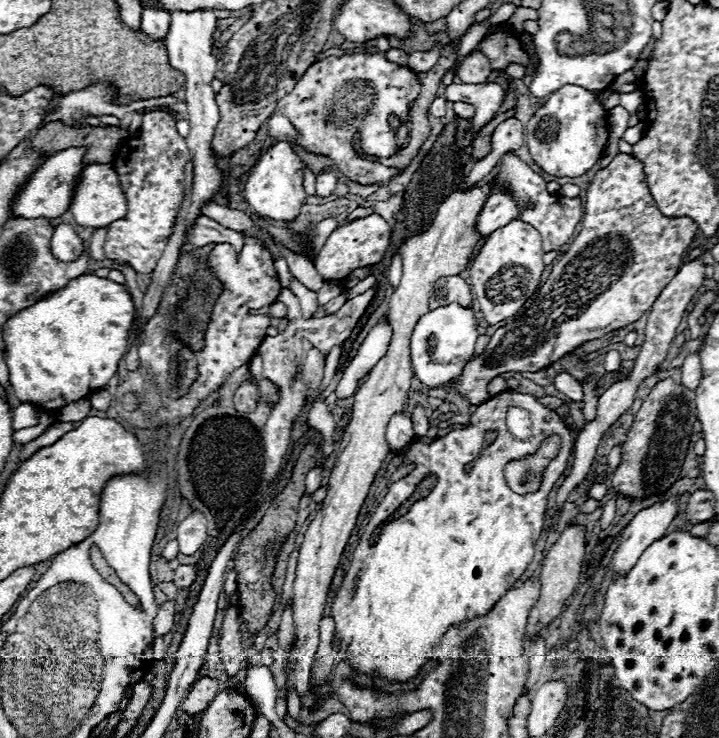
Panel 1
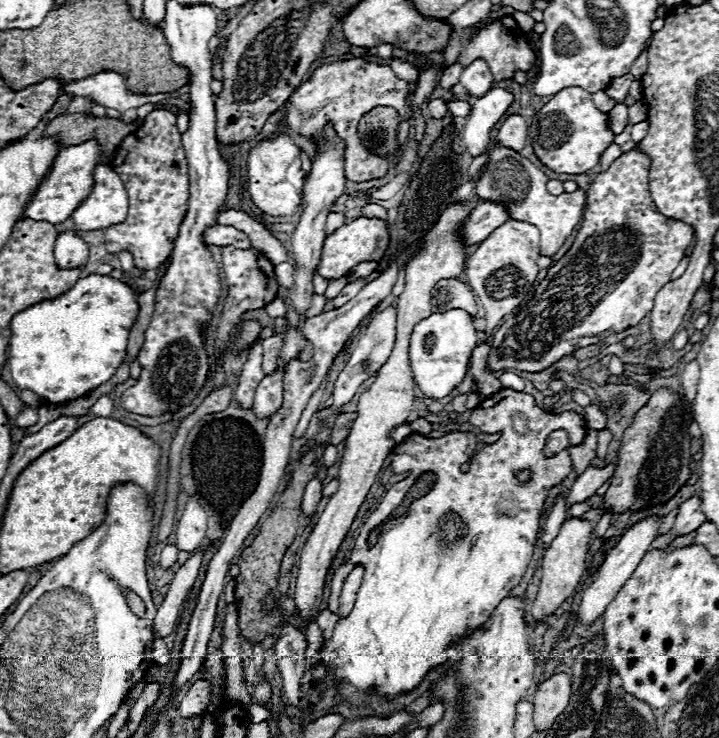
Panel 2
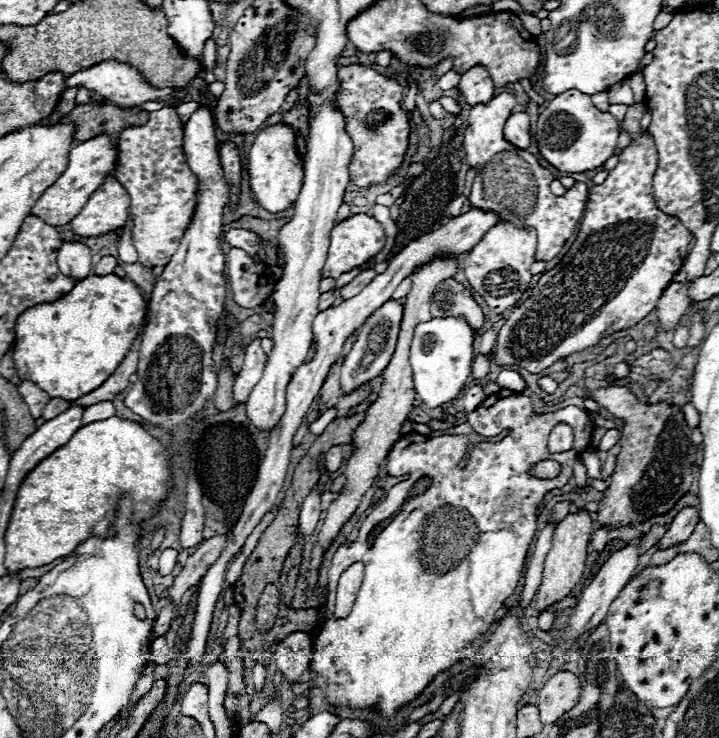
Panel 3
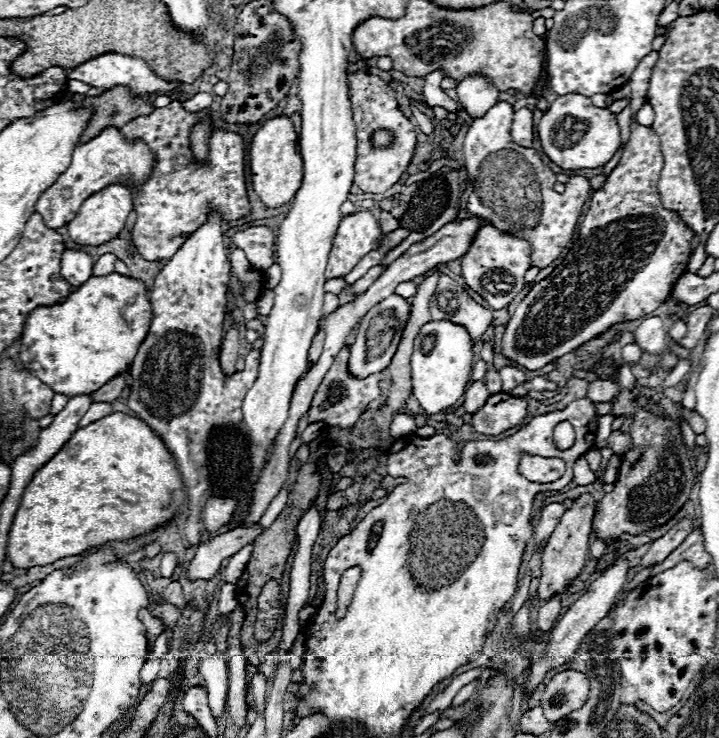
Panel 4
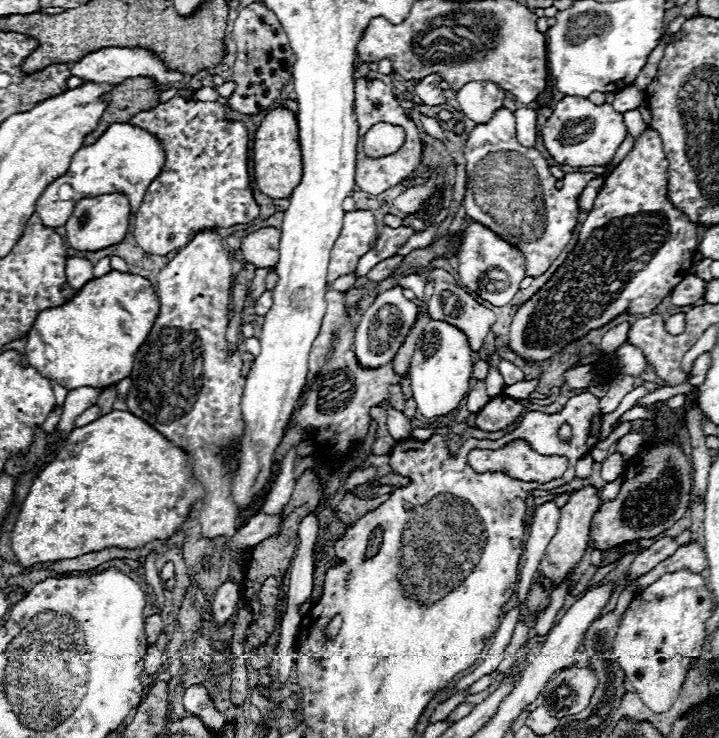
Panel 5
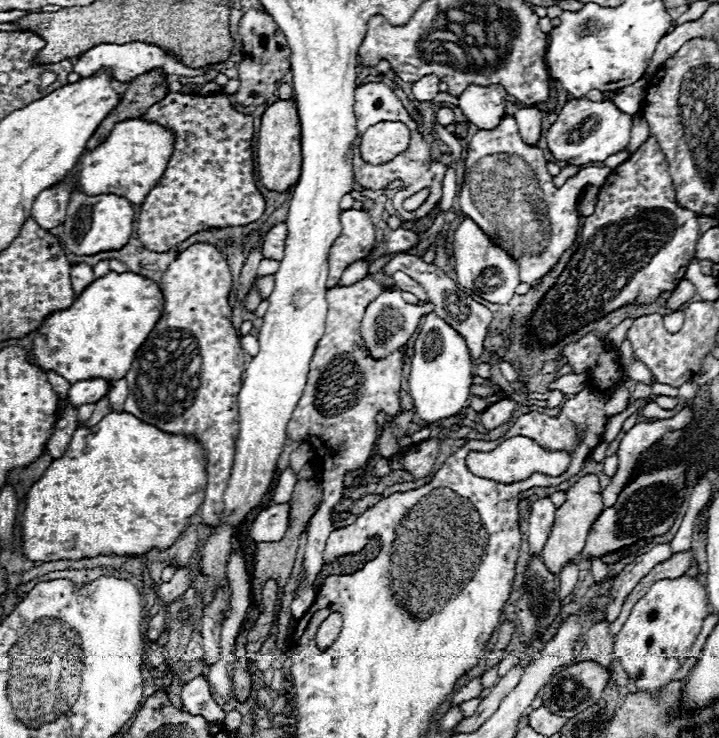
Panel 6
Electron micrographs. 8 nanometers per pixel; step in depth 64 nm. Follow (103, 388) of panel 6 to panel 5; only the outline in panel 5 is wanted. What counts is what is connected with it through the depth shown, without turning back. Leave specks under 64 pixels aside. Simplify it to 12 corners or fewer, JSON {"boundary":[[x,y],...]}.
{"boundary":[[80,386],[68,392],[58,430],[66,436],[74,420],[94,406],[102,388]]}

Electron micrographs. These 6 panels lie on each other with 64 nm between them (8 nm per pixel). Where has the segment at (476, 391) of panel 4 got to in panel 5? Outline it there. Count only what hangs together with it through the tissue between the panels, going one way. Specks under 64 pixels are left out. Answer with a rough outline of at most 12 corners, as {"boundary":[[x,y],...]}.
{"boundary":[[484,382],[472,386],[466,396],[466,408],[480,412],[490,396],[486,394]]}

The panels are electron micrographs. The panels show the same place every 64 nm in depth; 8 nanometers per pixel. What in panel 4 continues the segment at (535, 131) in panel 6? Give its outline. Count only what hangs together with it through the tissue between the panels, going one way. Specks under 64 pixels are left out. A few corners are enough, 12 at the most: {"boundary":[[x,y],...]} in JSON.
{"boundary":[[528,108],[514,112],[512,140],[530,148],[534,122]]}

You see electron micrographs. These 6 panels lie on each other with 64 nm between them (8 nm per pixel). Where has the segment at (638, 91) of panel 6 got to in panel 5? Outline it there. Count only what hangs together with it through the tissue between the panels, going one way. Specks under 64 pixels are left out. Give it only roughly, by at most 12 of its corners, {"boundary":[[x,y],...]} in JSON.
{"boundary":[[636,86],[614,94],[612,108],[628,112],[644,104],[646,94]]}

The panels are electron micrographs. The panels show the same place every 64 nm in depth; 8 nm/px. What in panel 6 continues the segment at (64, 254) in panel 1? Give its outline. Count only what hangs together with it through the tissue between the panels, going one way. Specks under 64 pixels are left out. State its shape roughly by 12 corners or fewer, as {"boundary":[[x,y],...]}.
{"boundary":[[74,264],[70,278],[76,296],[94,282],[92,268]]}

